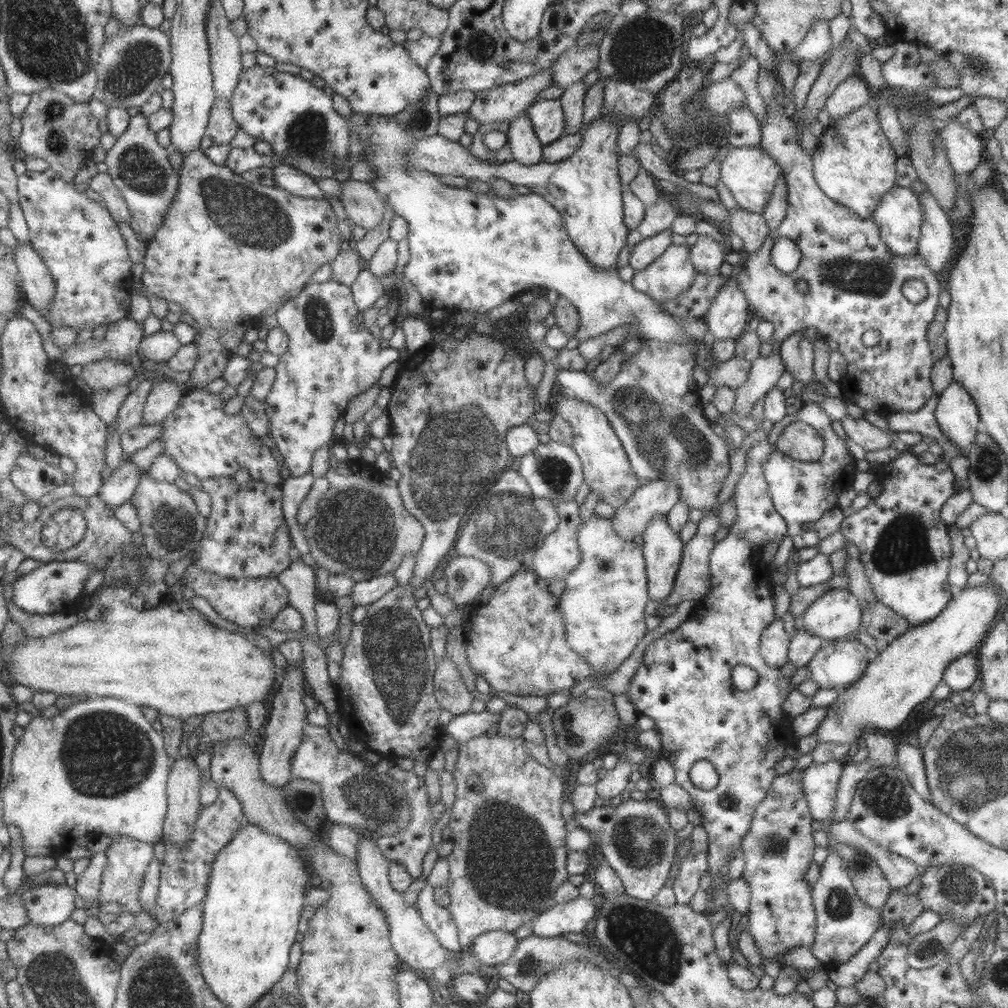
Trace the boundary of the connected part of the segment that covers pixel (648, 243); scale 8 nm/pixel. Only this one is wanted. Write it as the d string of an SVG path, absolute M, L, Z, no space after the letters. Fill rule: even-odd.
M674 225L634 244L630 250L628 266L637 271L651 264L670 245L673 232Z

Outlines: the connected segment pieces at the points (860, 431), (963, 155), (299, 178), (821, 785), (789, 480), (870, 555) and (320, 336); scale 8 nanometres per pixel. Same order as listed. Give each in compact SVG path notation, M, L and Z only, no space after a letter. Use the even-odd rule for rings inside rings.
M845 415L840 421L846 436L865 451L875 452L874 450L889 447L890 442L897 438L895 431L880 430L863 417L856 419Z
M949 117L949 122L938 134L947 160L955 174L969 174L979 162L983 161L981 140L976 134L969 132L956 118Z
M281 163L274 167L274 179L278 187L284 188L297 196L320 199L325 196L320 184L298 168Z
M831 758L825 763L812 763L802 772L802 793L812 820L828 822L837 795L837 781L844 761Z
M802 403L796 414L786 414L781 420L774 423L772 429L766 434L772 451L767 461L761 465L766 480L769 496L771 497L775 512L782 516L786 524L786 534L791 537L794 548L815 547L820 541L817 531L812 525L819 517L831 507L836 506L839 492L852 488L852 480L856 474L856 460L845 448L843 439L835 435L829 425L829 415L821 410L817 403ZM791 422L805 422L814 428L823 441L823 454L816 462L800 462L781 454L774 444L783 432L783 428Z
M902 452L888 464L877 465L872 471L874 479L882 484L879 496L871 498L857 512L852 512L841 521L839 531L845 541L853 542L859 551L858 558L864 566L874 598L893 612L907 620L909 626L919 626L933 620L951 601L950 586L947 583L947 570L951 556L948 525L939 517L939 509L945 500L957 492L947 460L934 465L922 464L911 453Z
M331 279L325 283L309 283L275 312L279 327L289 336L290 346L276 367L276 382L264 406L270 422L268 435L275 440L291 478L312 473L315 452L328 444L334 445L336 424L346 413L351 399L373 388L387 366L401 362L400 350L383 348L381 341L357 320L360 311L352 286Z

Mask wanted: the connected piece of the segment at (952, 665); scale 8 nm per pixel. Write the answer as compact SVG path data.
M974 653L960 654L959 658L952 660L942 674L942 681L953 691L967 691L971 684L979 678L980 668Z

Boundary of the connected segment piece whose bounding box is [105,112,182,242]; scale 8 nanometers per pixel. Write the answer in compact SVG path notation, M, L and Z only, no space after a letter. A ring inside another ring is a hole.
M140 112L133 116L129 129L119 137L117 144L107 151L105 159L107 172L114 178L122 197L125 197L132 210L134 218L128 224L143 242L153 240L157 229L164 223L174 196L178 193L182 177L169 162L171 149L163 148L157 142L157 134L149 127L149 122L151 120Z

